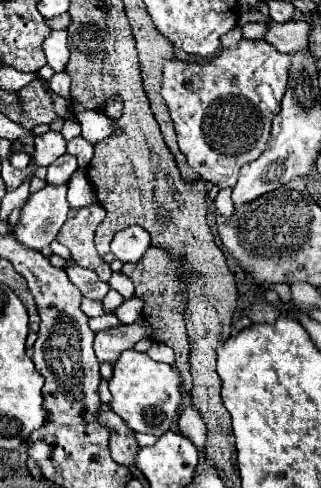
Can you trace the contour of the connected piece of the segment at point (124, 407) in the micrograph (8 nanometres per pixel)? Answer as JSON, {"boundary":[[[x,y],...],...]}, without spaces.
{"boundary":[[[124,350],[114,364],[114,374],[110,378],[110,408],[134,430],[154,436],[162,436],[170,430],[178,416],[180,394],[180,376],[170,364],[160,364],[148,358],[144,352]]]}

